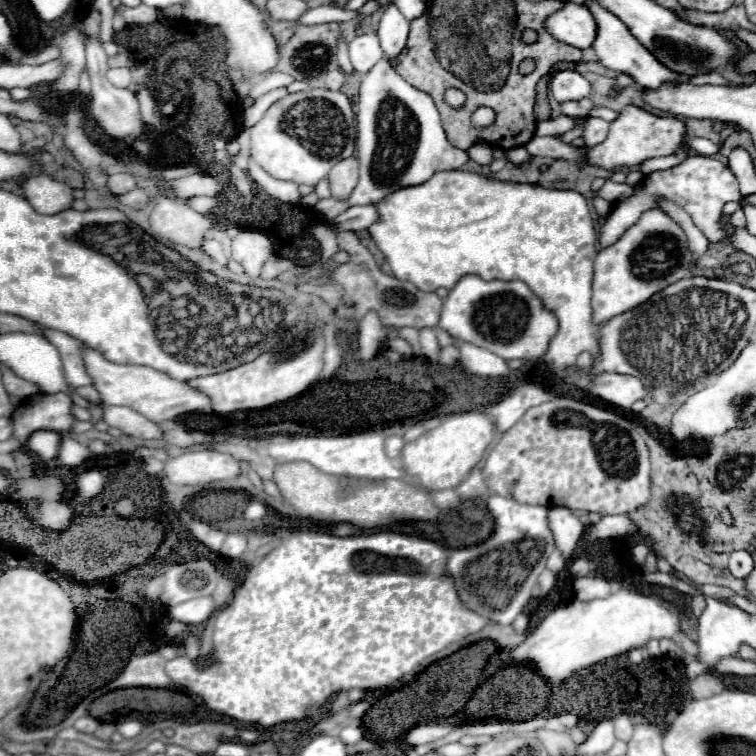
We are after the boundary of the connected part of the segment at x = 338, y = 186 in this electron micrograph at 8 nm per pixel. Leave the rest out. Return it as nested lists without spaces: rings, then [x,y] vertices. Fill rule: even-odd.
[[[355,156],[337,162],[329,172],[329,184],[331,184],[333,198],[345,200],[357,186],[357,180],[359,180],[359,162]]]

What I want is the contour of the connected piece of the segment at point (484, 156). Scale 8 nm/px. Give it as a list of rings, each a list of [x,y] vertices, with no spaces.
[[[477,144],[477,146],[471,146],[471,148],[467,150],[467,154],[469,154],[471,160],[475,160],[475,162],[481,164],[481,166],[489,166],[489,164],[493,162],[493,148],[491,148],[491,146],[481,146],[481,144]]]

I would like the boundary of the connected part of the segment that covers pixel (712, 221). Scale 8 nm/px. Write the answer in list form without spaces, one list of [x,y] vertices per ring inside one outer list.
[[[687,156],[679,166],[669,168],[669,170],[661,170],[661,172],[653,172],[647,176],[647,180],[637,188],[637,192],[629,198],[623,200],[619,204],[613,206],[611,214],[607,216],[601,234],[599,234],[599,242],[601,246],[609,246],[613,242],[617,242],[617,238],[629,228],[633,226],[639,216],[649,210],[649,208],[657,208],[657,198],[669,198],[673,202],[677,202],[679,206],[685,208],[685,212],[693,218],[695,226],[707,236],[709,242],[719,242],[727,238],[725,232],[725,224],[721,222],[721,210],[727,202],[739,202],[742,195],[739,194],[739,184],[737,178],[733,176],[733,172],[729,170],[729,166],[721,160],[709,158],[709,156]]]

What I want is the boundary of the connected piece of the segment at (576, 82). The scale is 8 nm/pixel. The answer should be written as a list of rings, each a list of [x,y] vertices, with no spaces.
[[[561,70],[553,76],[551,92],[557,102],[569,102],[569,100],[581,100],[589,96],[591,84],[575,70]]]

